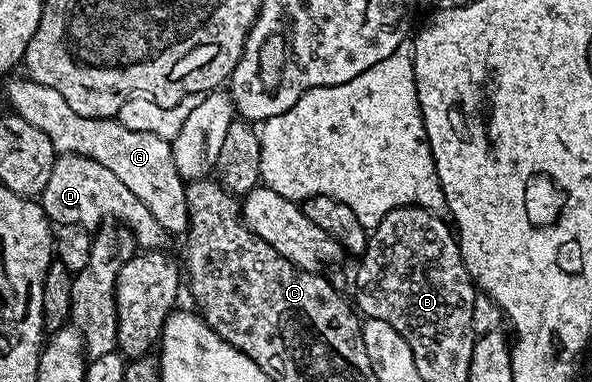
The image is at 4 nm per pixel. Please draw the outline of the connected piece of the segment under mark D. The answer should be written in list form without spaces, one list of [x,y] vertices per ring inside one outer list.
[[[61,153],[57,156],[54,167],[50,171],[50,179],[46,179],[46,187],[38,198],[40,206],[53,226],[77,225],[89,231],[95,231],[105,221],[119,221],[134,235],[137,246],[141,250],[163,250],[170,234],[150,215],[150,209],[114,171],[102,167],[102,163],[94,163],[94,159],[83,157],[77,153]]]

